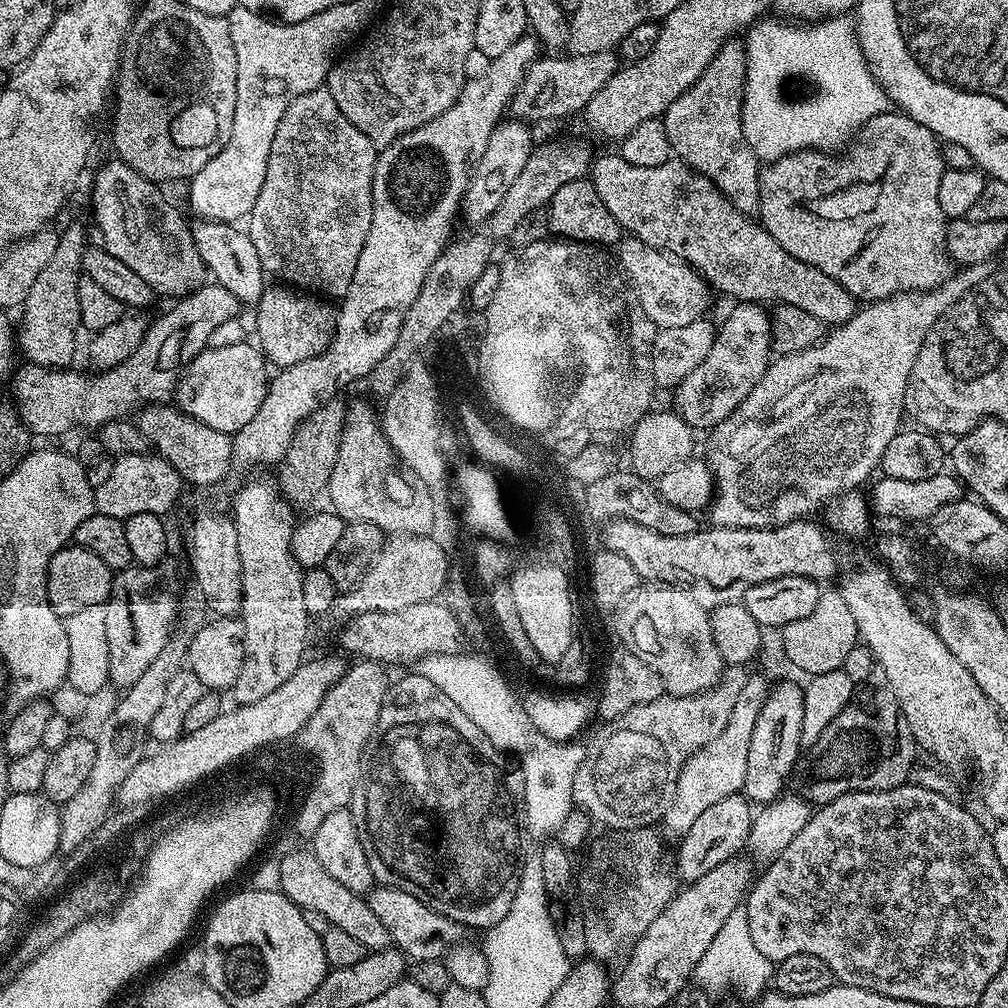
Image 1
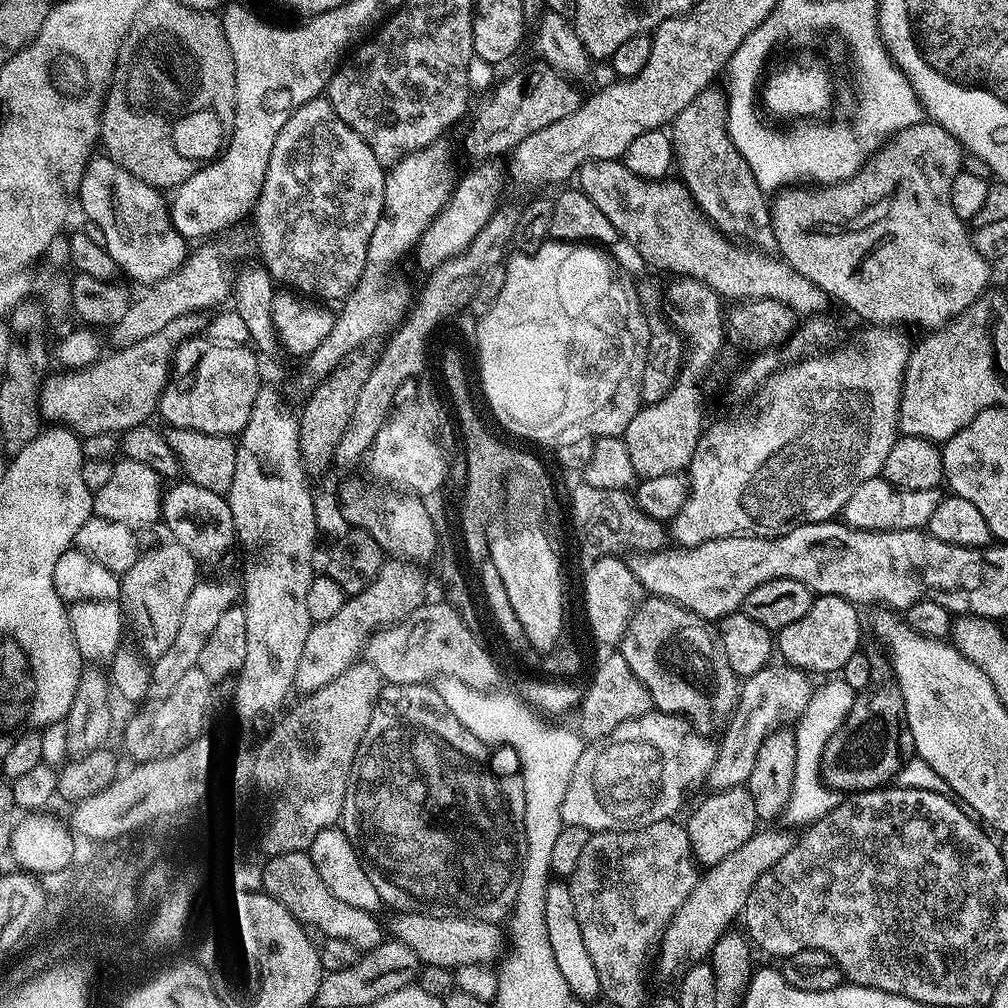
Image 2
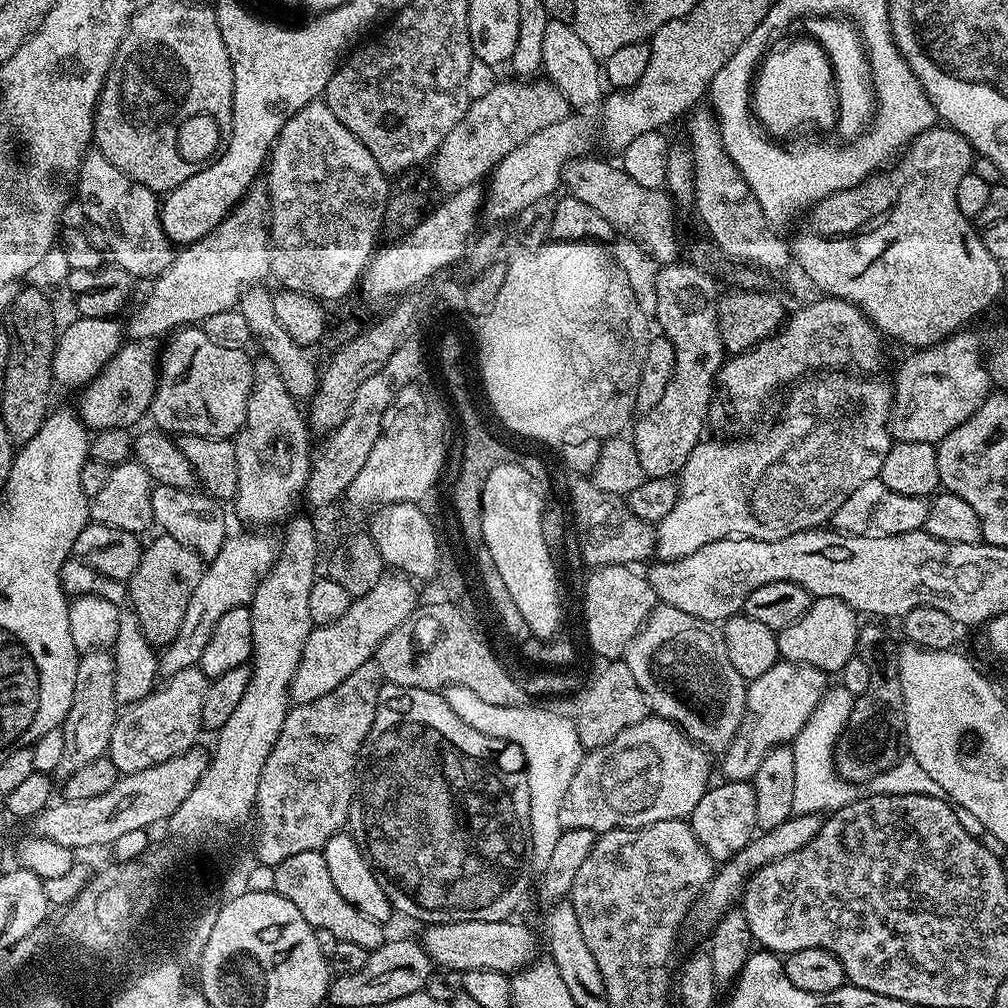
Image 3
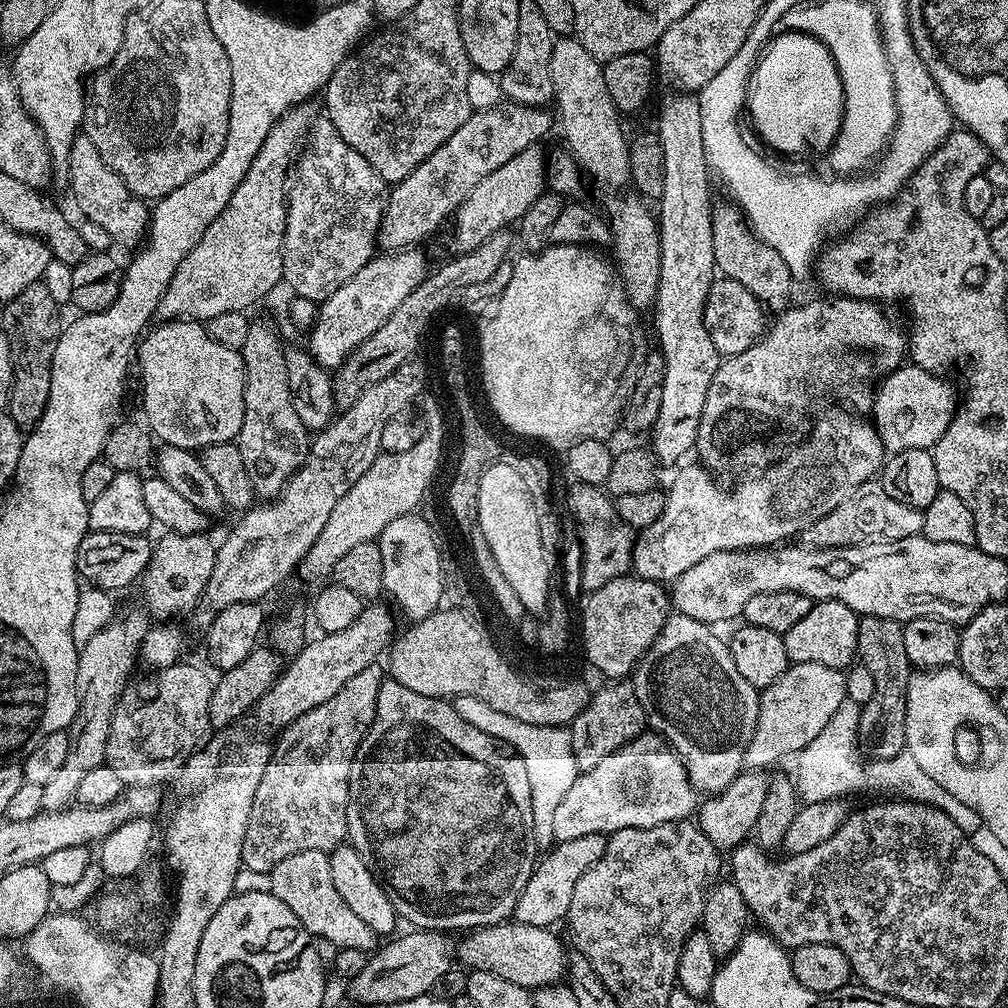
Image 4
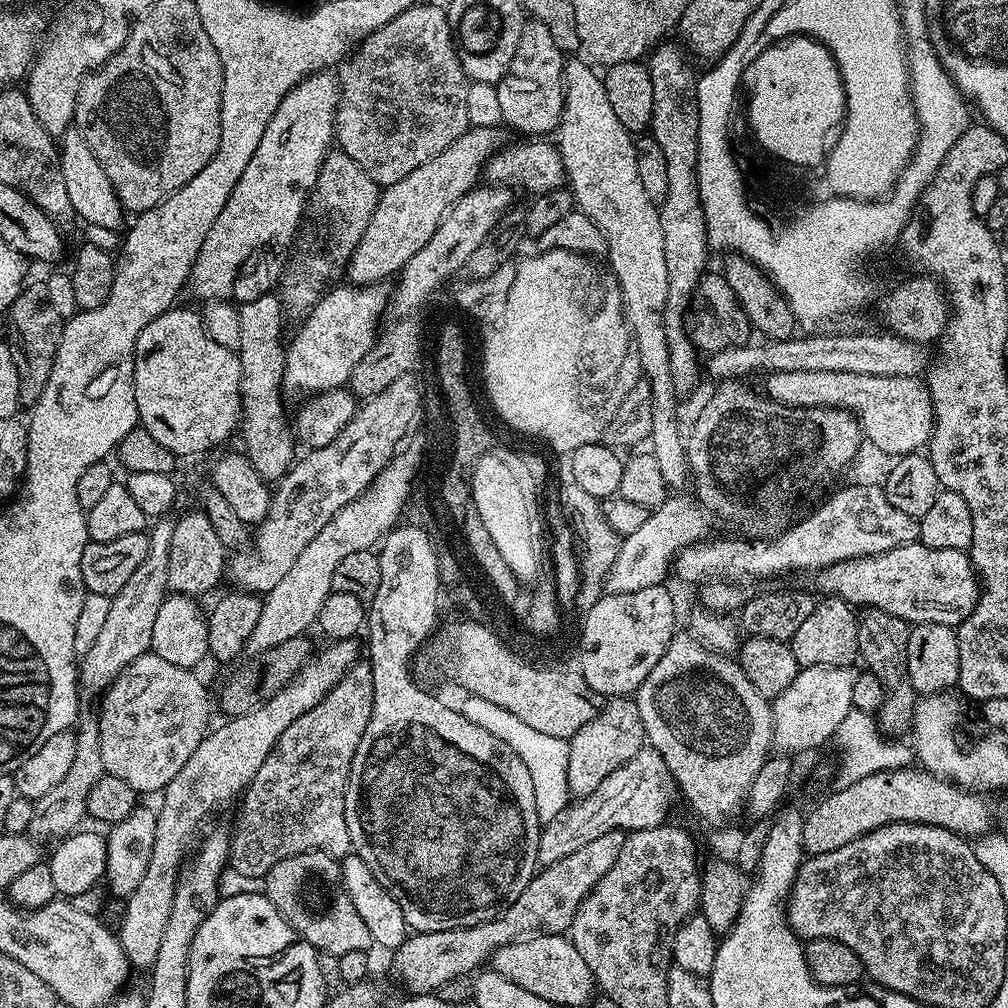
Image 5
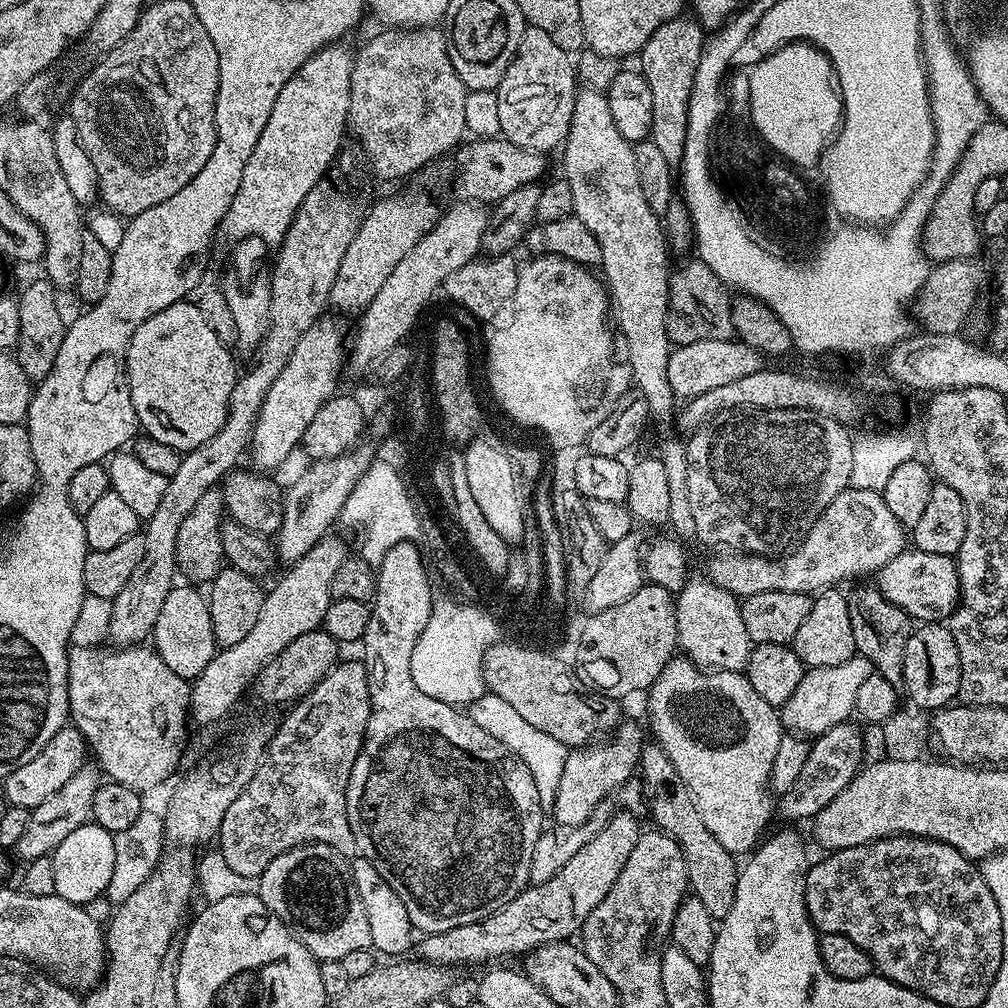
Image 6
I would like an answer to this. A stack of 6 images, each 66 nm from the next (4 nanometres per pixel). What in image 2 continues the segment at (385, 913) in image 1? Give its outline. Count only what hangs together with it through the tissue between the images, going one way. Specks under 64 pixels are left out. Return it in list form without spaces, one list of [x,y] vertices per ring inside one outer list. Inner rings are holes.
[[[428,910],[420,911],[424,912],[398,913],[392,920],[391,935],[410,946],[421,965],[429,964],[455,970],[470,964],[491,965],[501,955],[499,923],[491,920],[471,920],[465,916],[433,914]]]

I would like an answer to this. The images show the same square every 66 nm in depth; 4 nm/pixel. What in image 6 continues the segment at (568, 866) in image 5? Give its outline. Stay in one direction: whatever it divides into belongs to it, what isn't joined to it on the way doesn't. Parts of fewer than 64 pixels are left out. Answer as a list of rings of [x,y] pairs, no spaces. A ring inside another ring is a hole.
[[[620,810],[620,813],[609,815],[606,826],[550,878],[550,882],[533,884],[519,892],[514,899],[506,902],[494,914],[482,918],[478,922],[470,922],[466,926],[454,926],[454,930],[434,932],[423,937],[419,955],[430,964],[438,964],[442,968],[456,970],[459,964],[482,964],[486,960],[494,962],[498,956],[512,956],[515,952],[527,954],[533,948],[541,948],[543,944],[554,944],[575,937],[590,910],[610,894],[610,886],[614,886],[614,878],[622,874],[622,866],[626,866],[626,858],[630,858],[634,845],[638,843],[642,825],[635,820],[633,813]]]

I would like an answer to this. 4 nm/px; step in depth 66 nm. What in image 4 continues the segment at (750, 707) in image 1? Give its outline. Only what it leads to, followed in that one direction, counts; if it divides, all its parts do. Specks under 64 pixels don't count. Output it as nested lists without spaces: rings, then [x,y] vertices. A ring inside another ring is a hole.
[[[818,662],[792,664],[778,682],[760,692],[756,733],[744,755],[745,765],[752,770],[768,770],[783,756],[795,757],[822,734],[845,698],[846,678],[841,669],[818,666]]]

